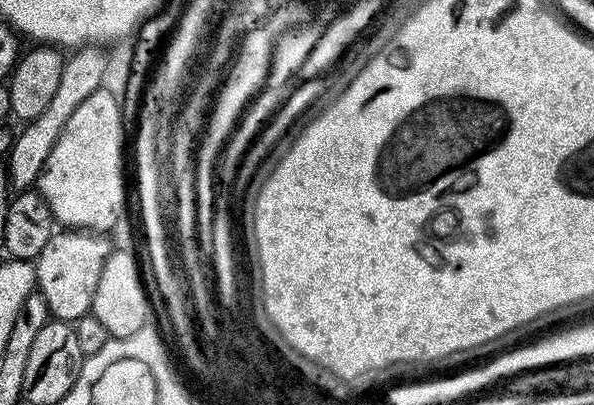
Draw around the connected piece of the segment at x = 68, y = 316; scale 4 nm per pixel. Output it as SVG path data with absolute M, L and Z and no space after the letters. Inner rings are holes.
M55 232L51 240L47 240L47 248L43 248L41 255L35 259L36 289L47 300L47 308L56 321L75 324L92 311L101 269L111 253L111 246L101 238L104 237L93 232Z

